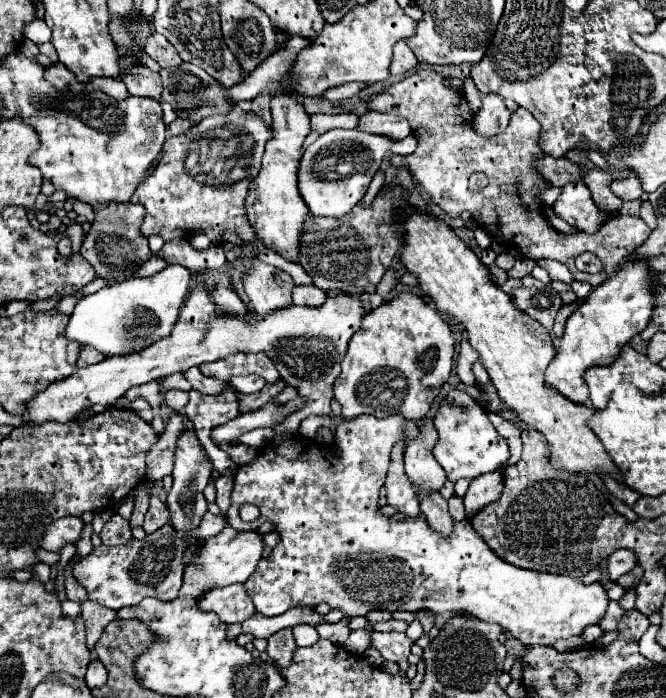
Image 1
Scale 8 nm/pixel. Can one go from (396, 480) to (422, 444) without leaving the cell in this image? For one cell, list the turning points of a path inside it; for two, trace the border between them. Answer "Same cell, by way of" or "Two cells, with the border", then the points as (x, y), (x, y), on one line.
Two cells, with the border (407, 441), (403, 457), (406, 474), (410, 477), (410, 480), (412, 481), (414, 488), (417, 490), (420, 499)

